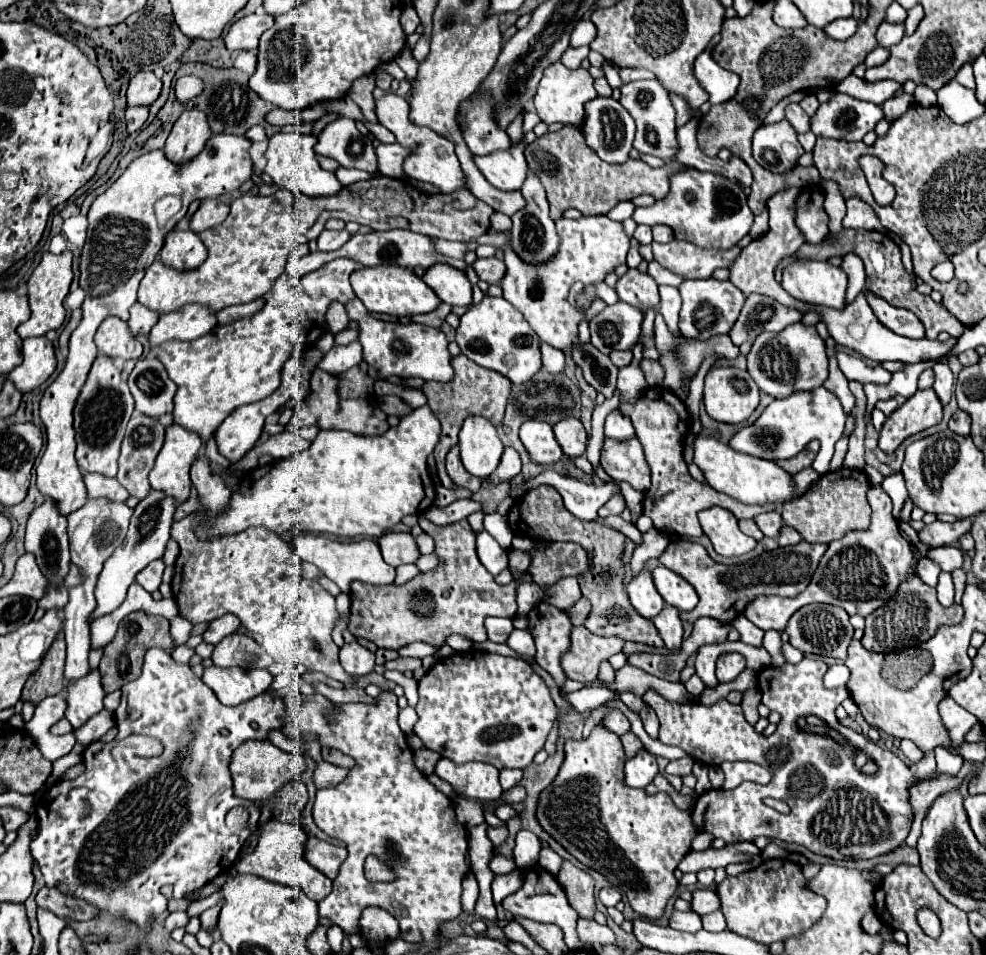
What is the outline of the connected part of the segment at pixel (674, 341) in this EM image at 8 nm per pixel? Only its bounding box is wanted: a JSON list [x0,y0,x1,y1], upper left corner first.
[654,313,738,391]

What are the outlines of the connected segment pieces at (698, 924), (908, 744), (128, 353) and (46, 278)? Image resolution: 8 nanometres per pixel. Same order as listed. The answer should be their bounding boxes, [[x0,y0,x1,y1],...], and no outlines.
[[670,911,702,933],[900,741,924,763],[94,317,142,361],[18,251,72,339]]

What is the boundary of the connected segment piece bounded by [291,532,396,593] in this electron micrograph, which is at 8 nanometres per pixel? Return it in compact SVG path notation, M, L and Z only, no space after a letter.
M306 532L294 535L291 544L294 547L294 553L300 559L316 565L344 593L350 591L352 581L362 581L362 583L368 583L374 587L382 587L382 585L390 585L396 577L396 569L390 567L382 559L382 553L380 553L378 543L374 539L362 539L362 541L354 541L354 543L338 543L338 541Z

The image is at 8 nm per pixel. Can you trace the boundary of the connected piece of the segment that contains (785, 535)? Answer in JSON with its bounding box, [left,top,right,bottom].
[778,525,800,547]

